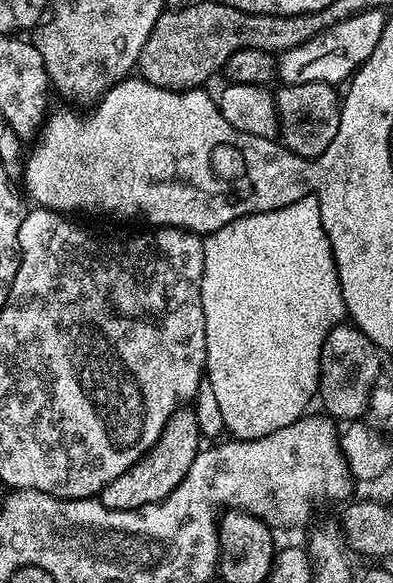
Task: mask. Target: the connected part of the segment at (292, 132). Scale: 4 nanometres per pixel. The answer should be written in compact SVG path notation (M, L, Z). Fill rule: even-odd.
M310 82L309 84L284 84L281 92L275 93L275 115L278 117L278 136L284 147L297 156L315 158L330 146L334 134L338 134L341 97L331 84Z

